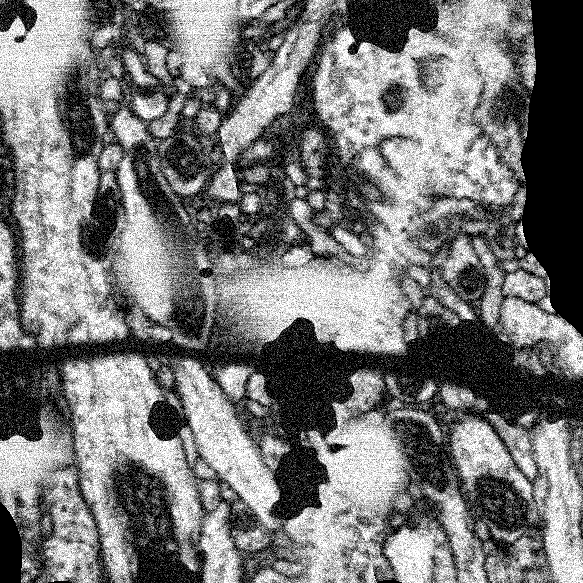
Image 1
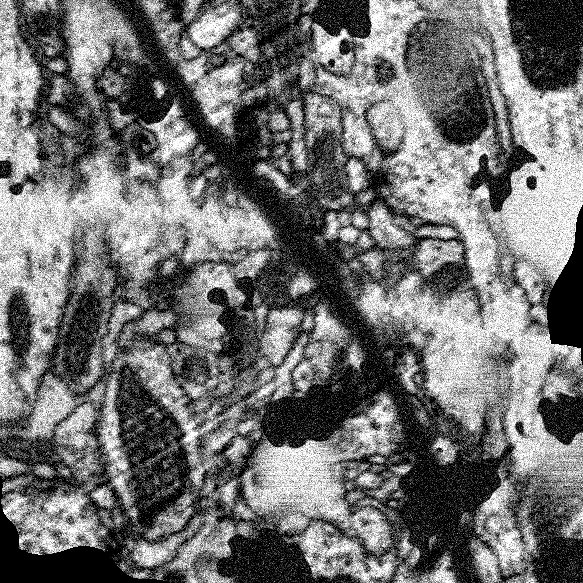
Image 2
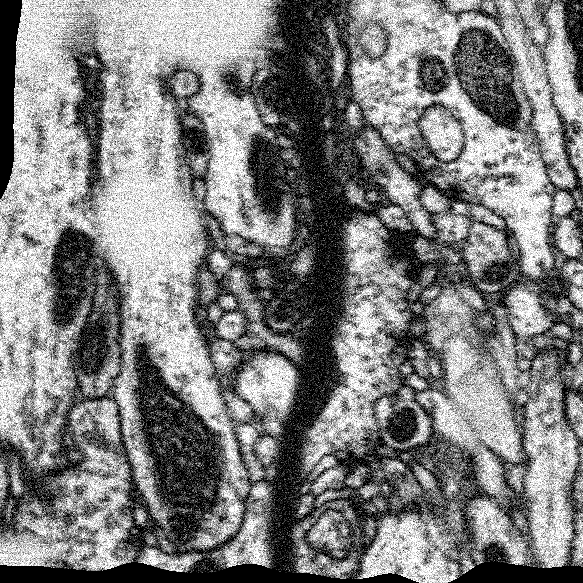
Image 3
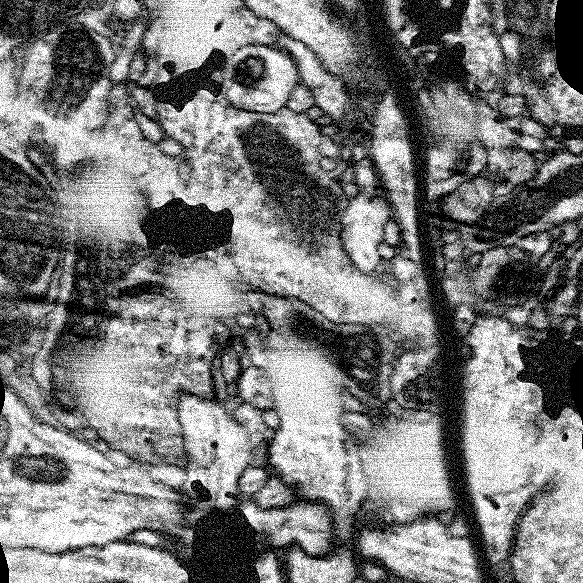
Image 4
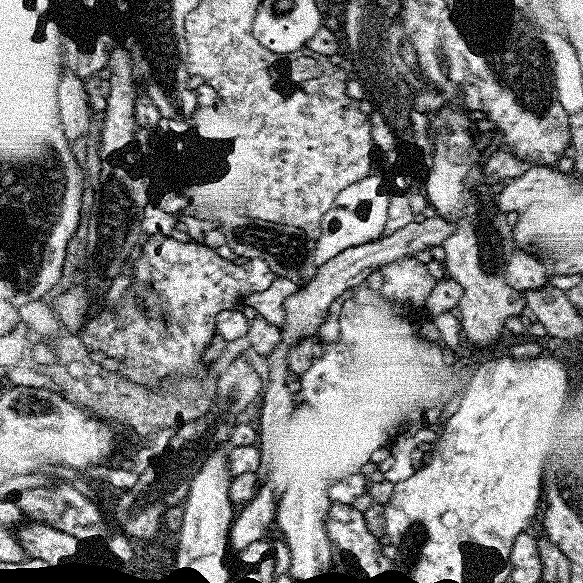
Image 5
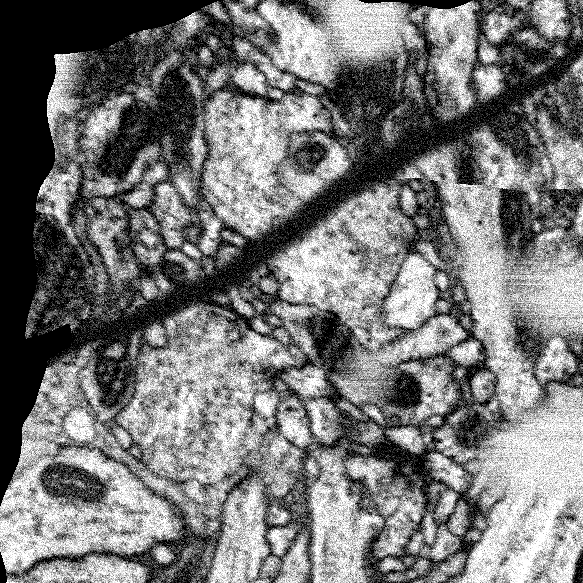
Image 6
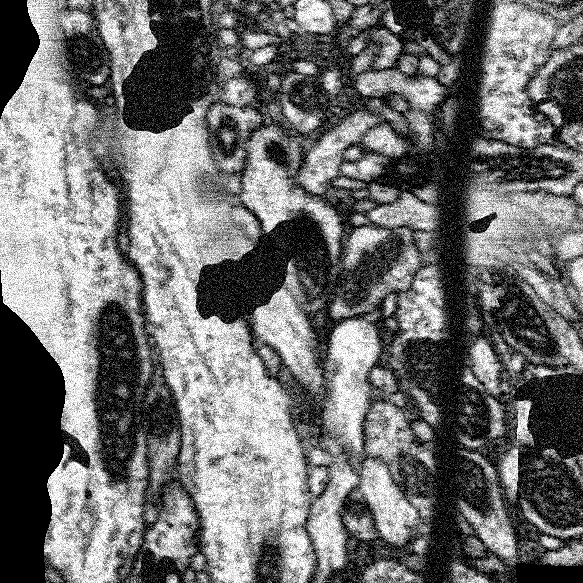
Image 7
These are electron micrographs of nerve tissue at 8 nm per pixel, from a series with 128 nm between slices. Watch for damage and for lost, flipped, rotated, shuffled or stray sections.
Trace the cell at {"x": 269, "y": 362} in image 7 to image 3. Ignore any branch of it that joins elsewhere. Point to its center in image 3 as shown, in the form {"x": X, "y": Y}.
{"x": 233, "y": 325}

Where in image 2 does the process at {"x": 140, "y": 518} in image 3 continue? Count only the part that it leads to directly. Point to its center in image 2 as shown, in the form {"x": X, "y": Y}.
{"x": 104, "y": 498}

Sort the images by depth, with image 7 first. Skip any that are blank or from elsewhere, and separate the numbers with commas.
7, 1, 3, 2, 5, 6, 4

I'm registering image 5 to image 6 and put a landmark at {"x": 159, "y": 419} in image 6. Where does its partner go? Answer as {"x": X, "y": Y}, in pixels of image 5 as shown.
{"x": 127, "y": 344}

